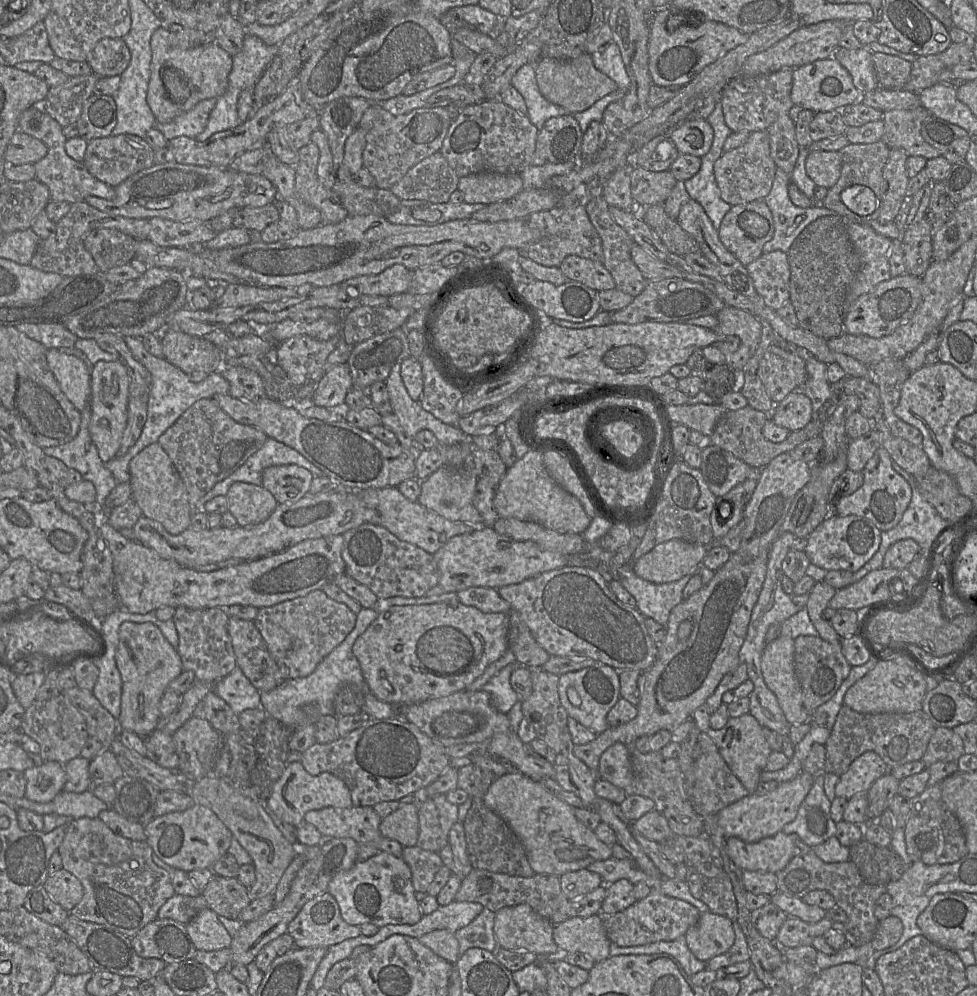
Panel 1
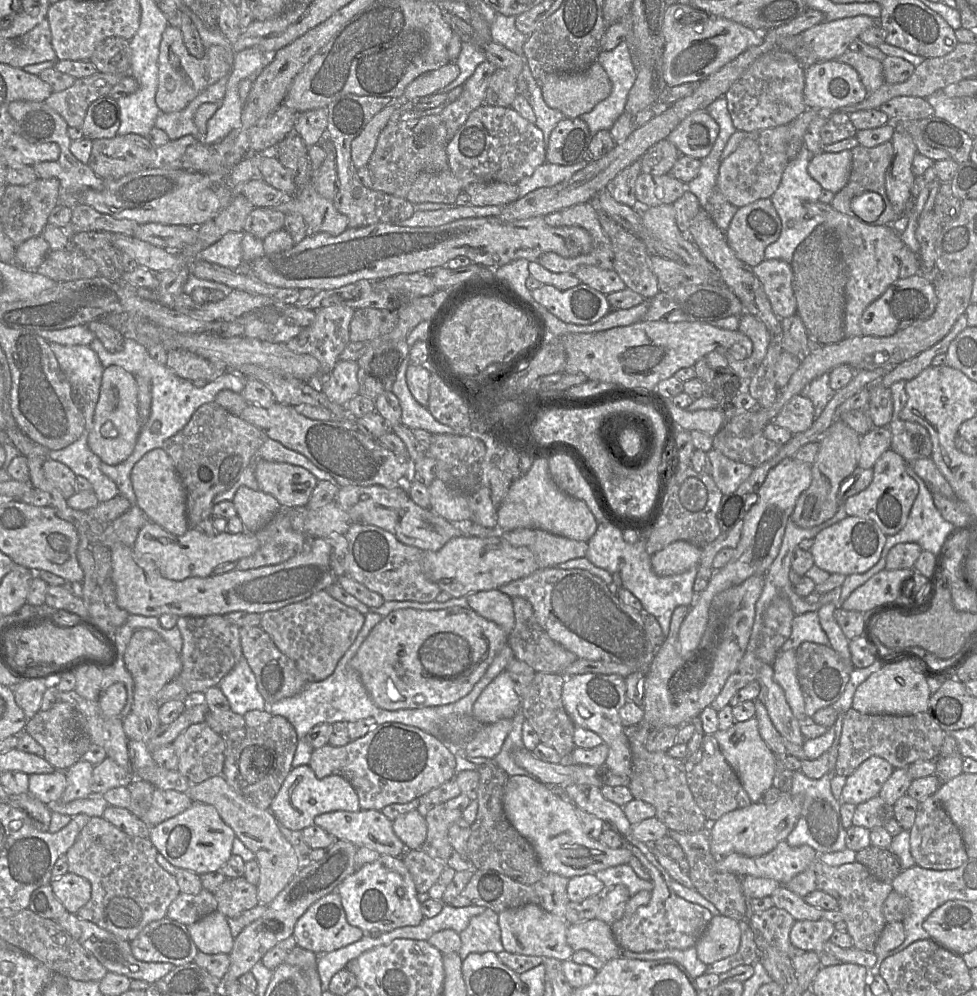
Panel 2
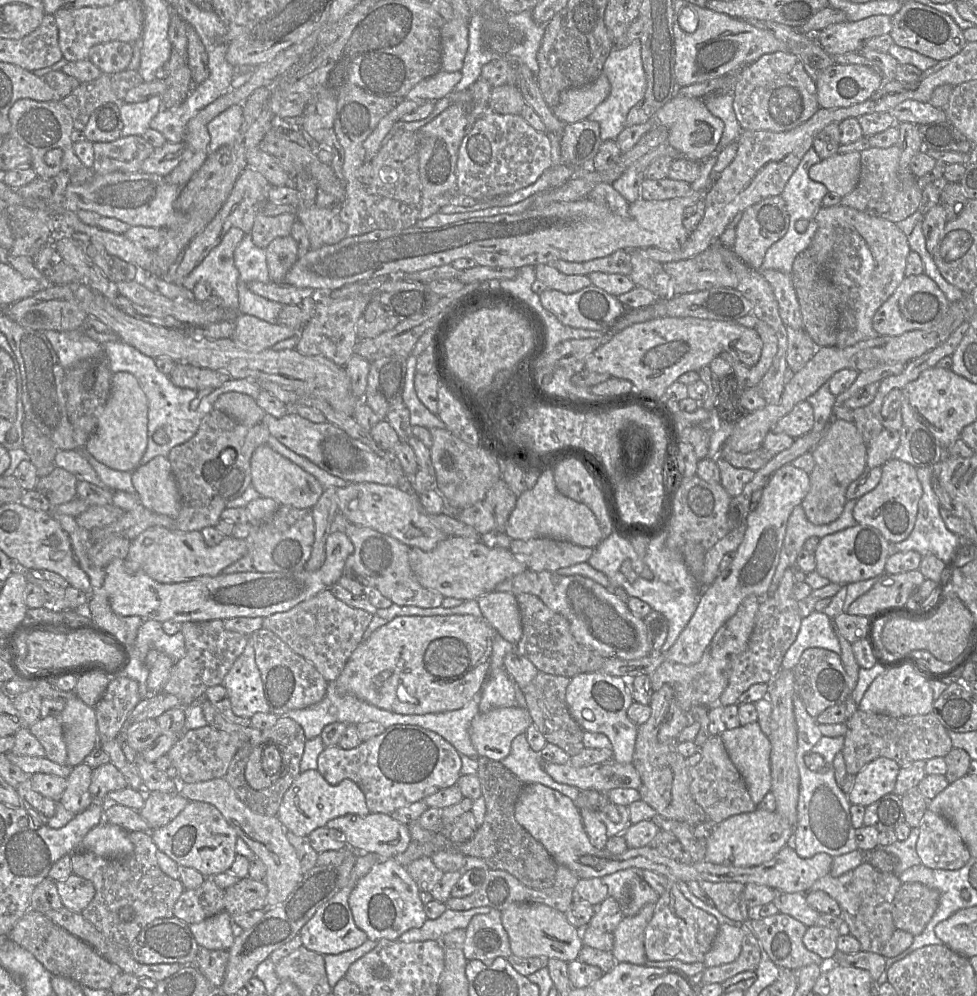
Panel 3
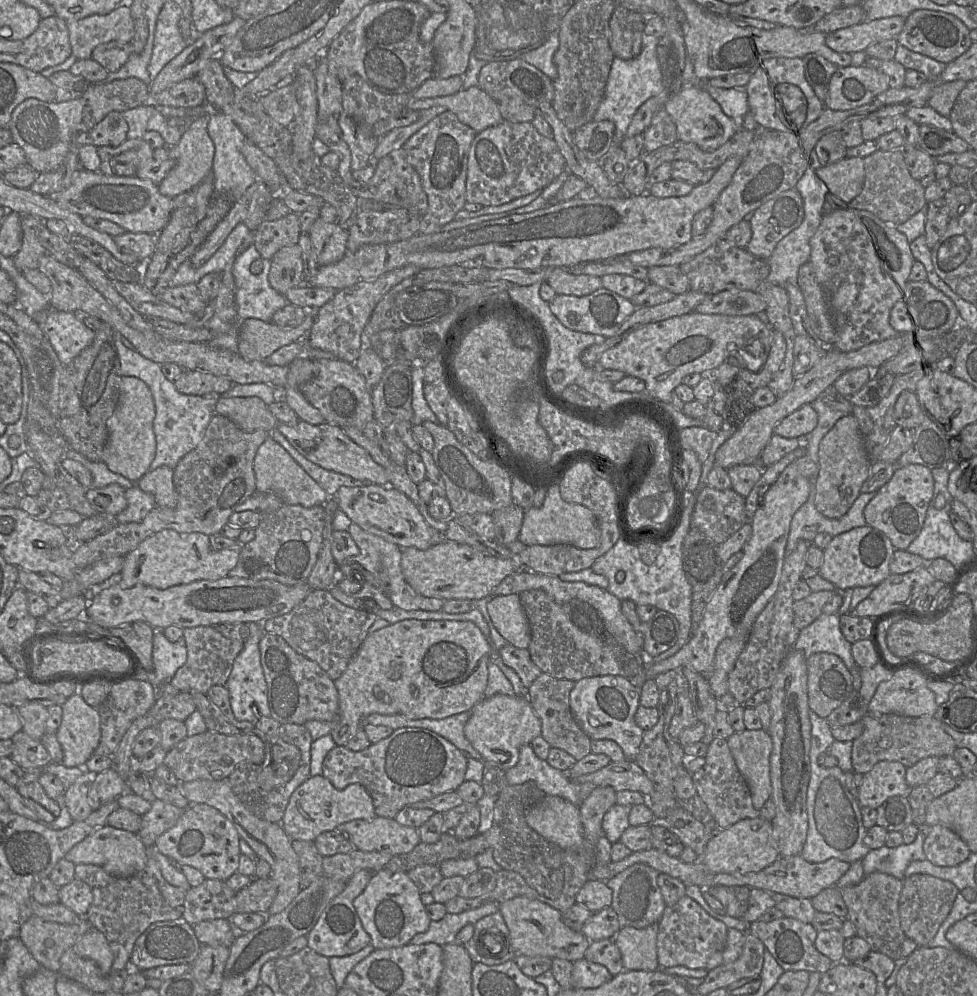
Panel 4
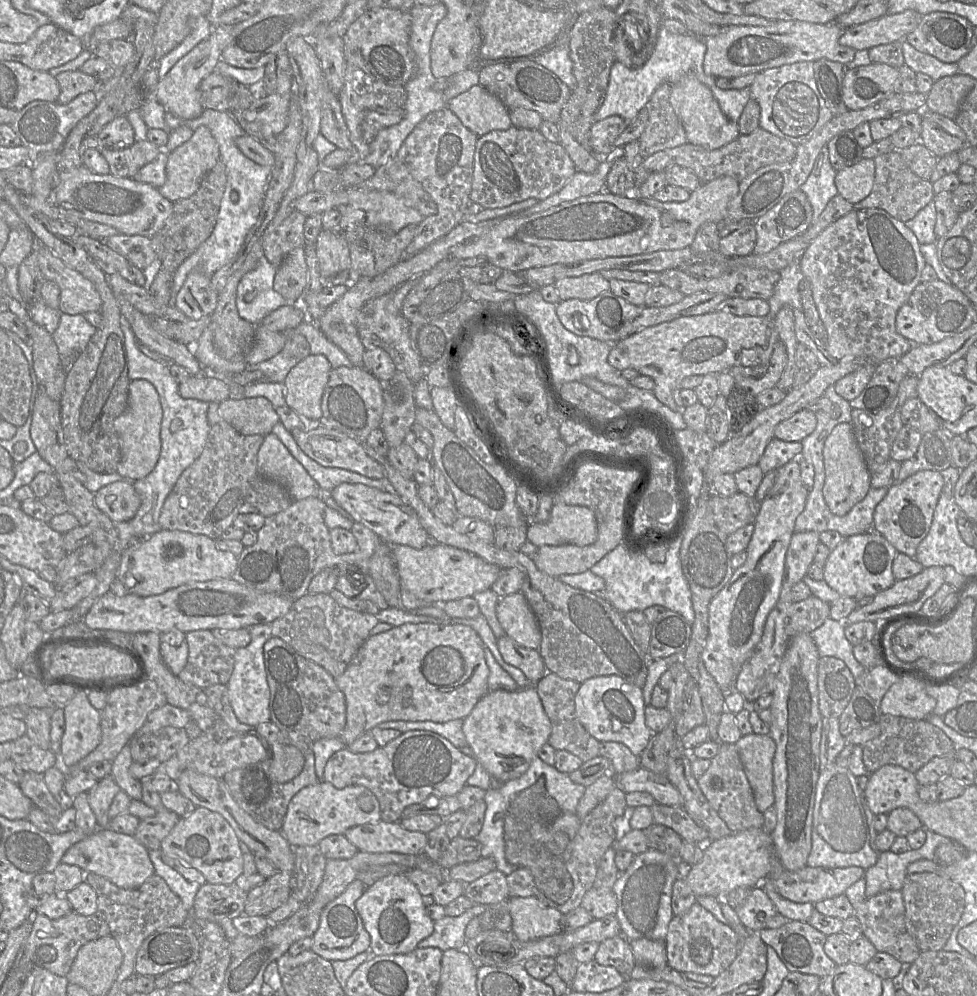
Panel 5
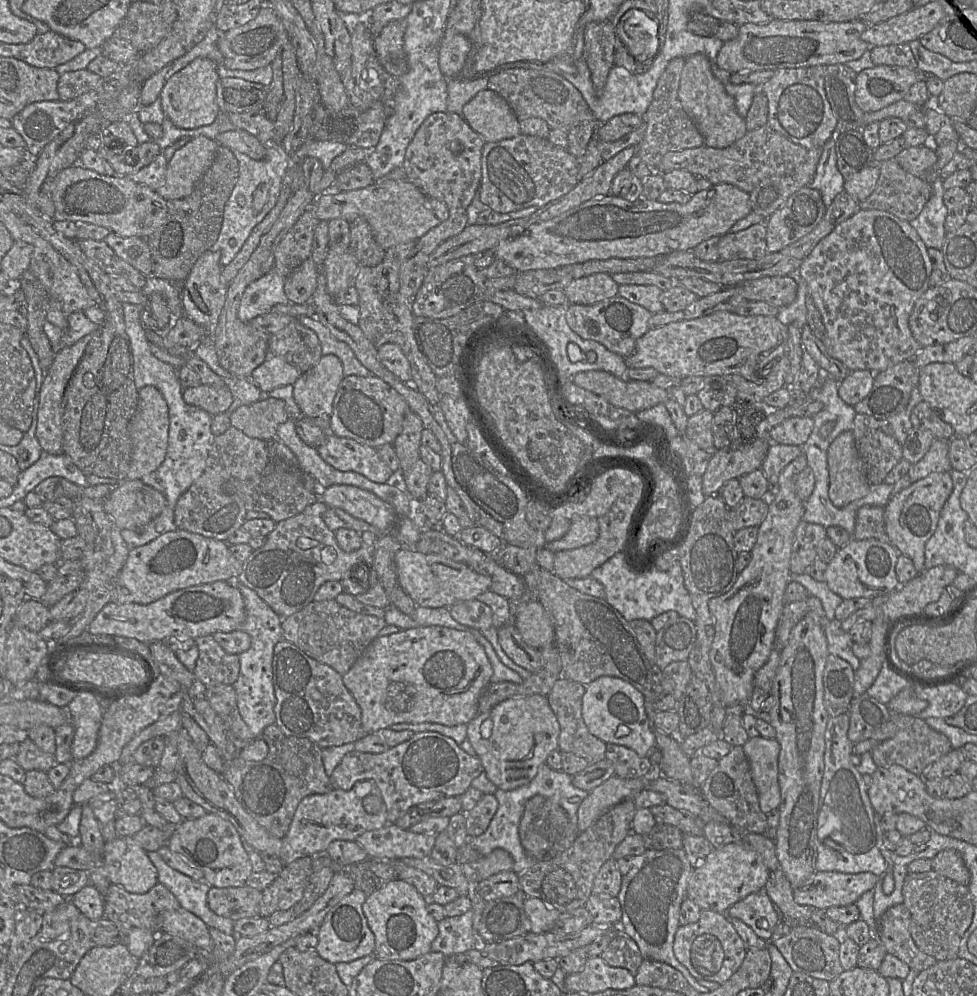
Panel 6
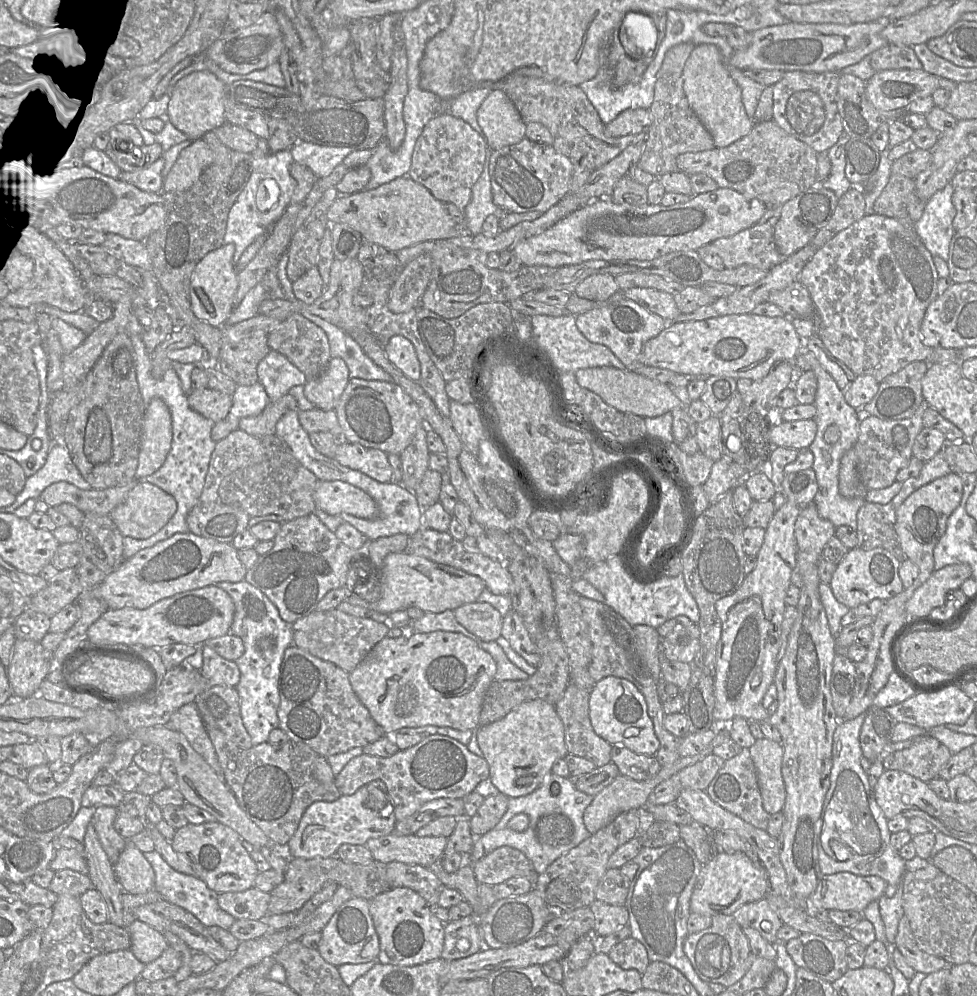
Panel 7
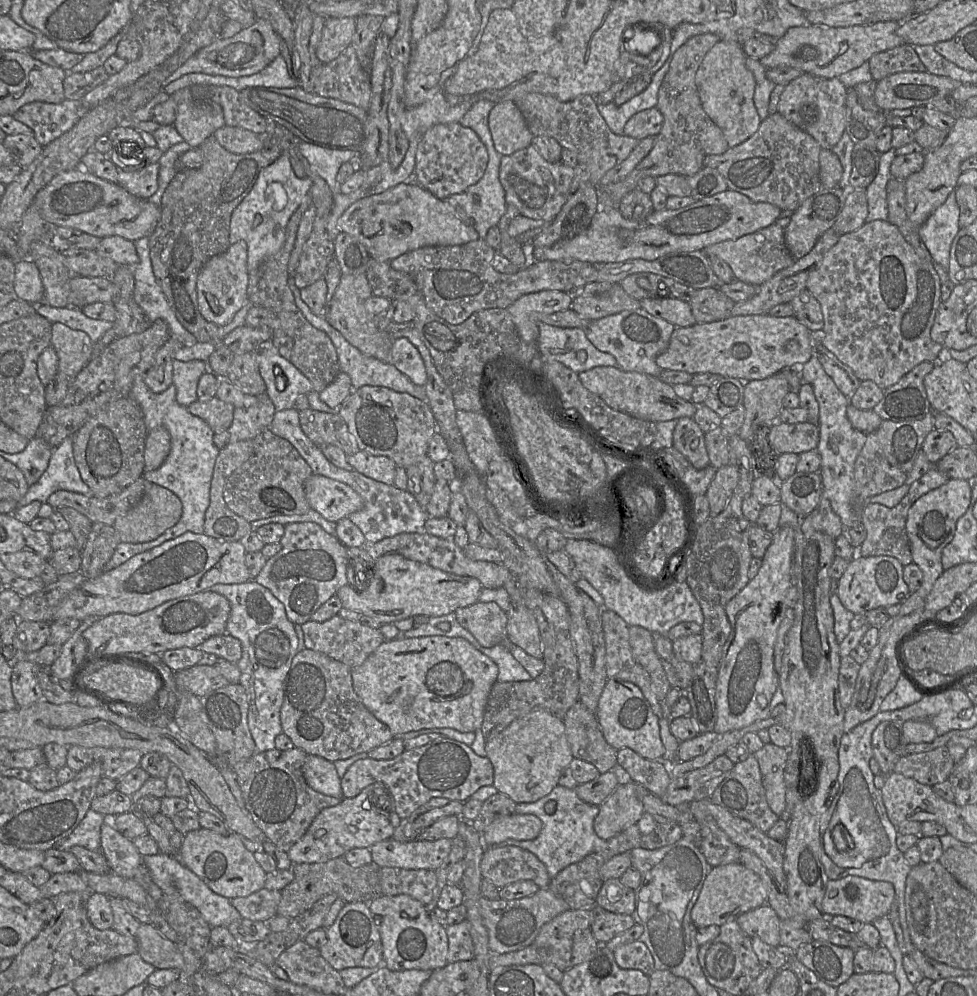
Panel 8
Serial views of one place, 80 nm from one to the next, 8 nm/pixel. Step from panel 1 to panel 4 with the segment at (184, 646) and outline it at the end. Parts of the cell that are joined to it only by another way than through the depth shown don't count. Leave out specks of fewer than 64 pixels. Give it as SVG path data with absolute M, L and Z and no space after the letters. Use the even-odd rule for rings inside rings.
M197 626L183 628L183 636L187 646L186 663L180 667L169 682L164 683L154 706L148 713L160 723L165 719L185 722L196 710L190 690L206 694L213 685L225 685L235 658L244 647L244 642L224 637L214 626Z

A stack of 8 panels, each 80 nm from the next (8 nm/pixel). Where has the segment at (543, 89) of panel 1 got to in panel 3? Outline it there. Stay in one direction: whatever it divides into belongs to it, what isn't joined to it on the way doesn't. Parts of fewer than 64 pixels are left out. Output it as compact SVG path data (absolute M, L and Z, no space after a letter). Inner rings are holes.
M602 72L590 84L564 90L560 94L558 105L551 109L564 124L585 120L609 96L610 89L610 82Z

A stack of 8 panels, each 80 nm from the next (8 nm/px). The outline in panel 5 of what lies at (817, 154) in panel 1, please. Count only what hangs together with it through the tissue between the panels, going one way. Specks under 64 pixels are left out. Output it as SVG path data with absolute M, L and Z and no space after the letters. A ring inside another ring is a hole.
M862 158L858 163L836 172L835 185L838 194L852 204L865 199L875 181L873 159Z

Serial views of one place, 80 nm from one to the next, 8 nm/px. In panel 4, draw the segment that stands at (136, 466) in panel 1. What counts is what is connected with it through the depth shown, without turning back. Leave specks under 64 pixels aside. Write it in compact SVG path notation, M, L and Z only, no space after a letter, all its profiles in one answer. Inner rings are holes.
M161 466L149 470L136 484L141 490L155 497L157 506L173 508L177 505L178 494L173 469L170 467Z

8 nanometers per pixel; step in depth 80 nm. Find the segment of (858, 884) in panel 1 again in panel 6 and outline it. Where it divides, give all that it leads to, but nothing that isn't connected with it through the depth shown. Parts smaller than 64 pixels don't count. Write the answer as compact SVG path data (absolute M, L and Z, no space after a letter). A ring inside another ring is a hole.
M904 903L890 907L878 920L878 938L887 953L899 958L910 969L925 970L938 960L915 944L910 933L910 912Z

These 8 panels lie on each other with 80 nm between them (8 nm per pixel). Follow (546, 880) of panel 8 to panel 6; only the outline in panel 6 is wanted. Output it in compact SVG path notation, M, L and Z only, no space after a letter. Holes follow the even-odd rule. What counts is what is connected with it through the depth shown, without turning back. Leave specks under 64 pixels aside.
M495 849L479 860L461 865L461 869L469 883L477 884L503 871L513 871L514 860L504 849Z

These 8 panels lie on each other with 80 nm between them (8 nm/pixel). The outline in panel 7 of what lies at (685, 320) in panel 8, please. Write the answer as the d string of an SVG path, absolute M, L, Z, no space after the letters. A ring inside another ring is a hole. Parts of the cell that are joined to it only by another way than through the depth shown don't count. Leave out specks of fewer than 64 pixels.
M630 288L621 291L625 298L634 301L666 321L673 321L681 314L672 294L655 288Z

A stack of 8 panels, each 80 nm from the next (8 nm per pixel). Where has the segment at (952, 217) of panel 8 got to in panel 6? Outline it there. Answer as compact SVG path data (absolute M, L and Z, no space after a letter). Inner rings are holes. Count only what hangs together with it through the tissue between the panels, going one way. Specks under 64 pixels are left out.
M932 178L932 193L917 218L909 222L927 248L941 250L946 237L947 208L943 201L943 179Z

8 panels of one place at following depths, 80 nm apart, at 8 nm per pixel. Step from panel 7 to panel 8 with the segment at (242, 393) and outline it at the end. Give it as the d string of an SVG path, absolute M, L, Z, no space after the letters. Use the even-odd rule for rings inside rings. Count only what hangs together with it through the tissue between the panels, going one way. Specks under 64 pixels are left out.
M266 392L258 396L246 395L245 407L234 409L233 421L228 429L229 442L253 440L269 429L276 412L275 405Z

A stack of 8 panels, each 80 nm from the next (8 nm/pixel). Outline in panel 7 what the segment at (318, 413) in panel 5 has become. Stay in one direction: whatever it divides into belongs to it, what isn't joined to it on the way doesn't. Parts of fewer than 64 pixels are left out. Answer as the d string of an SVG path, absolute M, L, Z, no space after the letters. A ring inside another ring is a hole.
M332 357L321 376L304 384L305 397L318 409L335 410L350 379L345 362L340 358Z

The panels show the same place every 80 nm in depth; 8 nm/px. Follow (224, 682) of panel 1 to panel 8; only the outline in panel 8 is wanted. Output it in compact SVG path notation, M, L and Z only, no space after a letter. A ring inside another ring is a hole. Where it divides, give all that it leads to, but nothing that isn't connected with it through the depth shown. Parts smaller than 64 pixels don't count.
M252 579L242 584L215 584L209 590L223 595L230 603L226 633L237 638L242 645L237 667L242 674L240 684L248 697L248 727L256 753L276 748L275 738L283 732L280 711L284 681L294 656L300 651L295 624L288 619L284 605L273 593Z

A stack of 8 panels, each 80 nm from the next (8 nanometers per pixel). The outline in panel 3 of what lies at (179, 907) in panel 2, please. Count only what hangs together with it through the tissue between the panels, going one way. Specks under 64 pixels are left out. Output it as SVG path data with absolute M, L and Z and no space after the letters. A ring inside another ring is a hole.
M212 878L202 886L185 890L173 908L173 916L187 924L199 923L225 910L225 891Z

